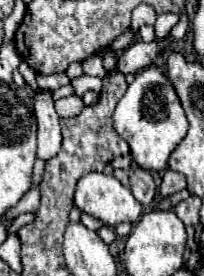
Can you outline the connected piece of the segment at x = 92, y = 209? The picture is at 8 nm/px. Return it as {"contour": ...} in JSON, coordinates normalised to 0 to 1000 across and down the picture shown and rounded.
{"contour":[[[520,627],[412,634],[382,656],[363,743],[539,822],[598,801],[657,808],[696,772],[696,743],[657,721],[647,692]]]}

